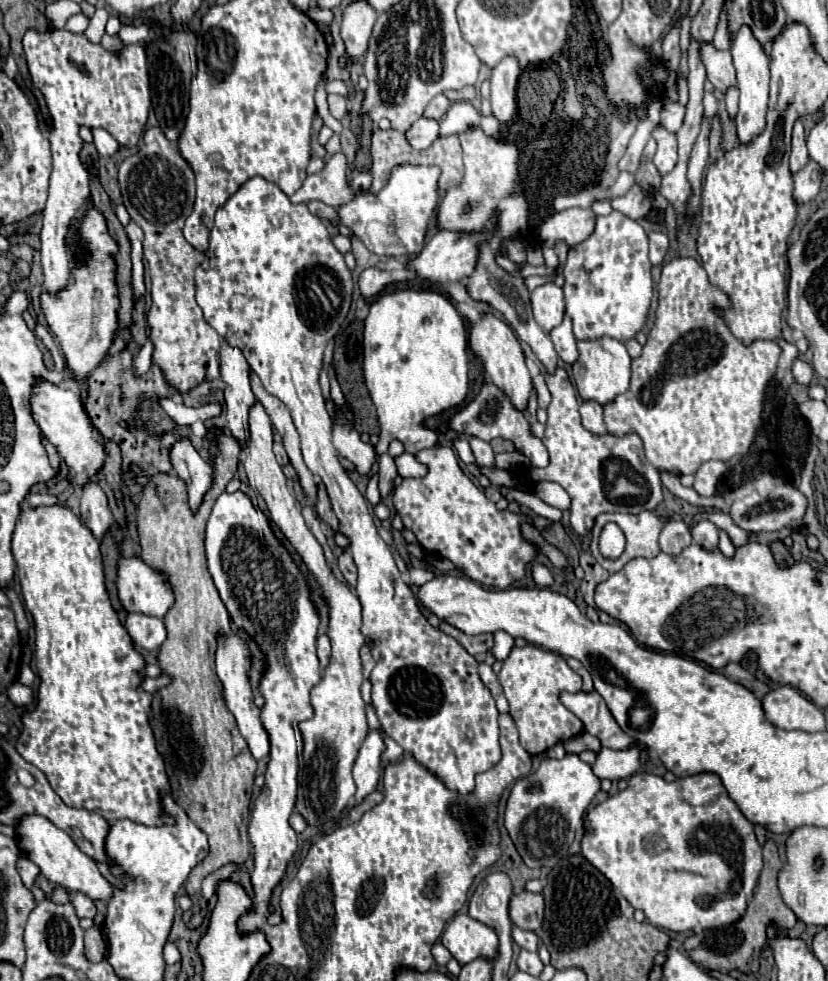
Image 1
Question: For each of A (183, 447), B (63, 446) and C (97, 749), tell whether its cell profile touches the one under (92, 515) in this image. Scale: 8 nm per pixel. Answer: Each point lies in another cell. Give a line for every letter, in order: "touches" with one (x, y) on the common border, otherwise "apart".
A: apart
B: touches (87, 482)
C: touches (88, 529)

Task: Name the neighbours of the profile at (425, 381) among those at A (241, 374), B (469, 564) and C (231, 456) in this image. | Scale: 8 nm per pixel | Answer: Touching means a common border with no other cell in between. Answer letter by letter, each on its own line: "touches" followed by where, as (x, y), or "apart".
A: apart
B: touches (426, 447)
C: apart

